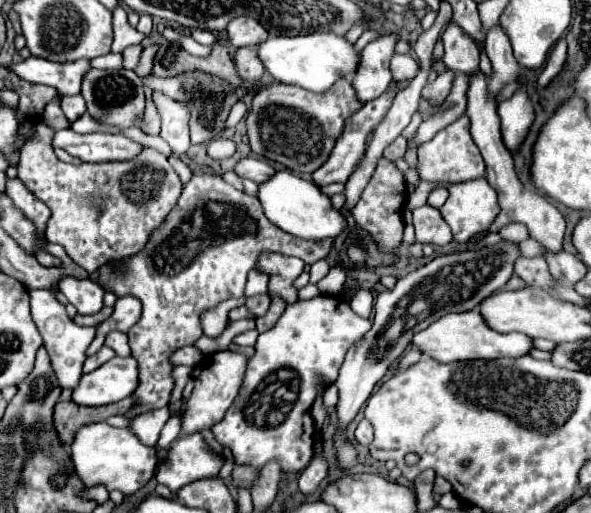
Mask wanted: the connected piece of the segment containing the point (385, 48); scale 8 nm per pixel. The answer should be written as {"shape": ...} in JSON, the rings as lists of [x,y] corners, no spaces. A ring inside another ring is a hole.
{"shape":[[[390,34],[390,36],[382,36],[370,42],[362,50],[362,68],[352,76],[356,98],[362,104],[378,98],[392,82],[388,64],[394,54],[396,42],[398,42],[398,34]]]}

